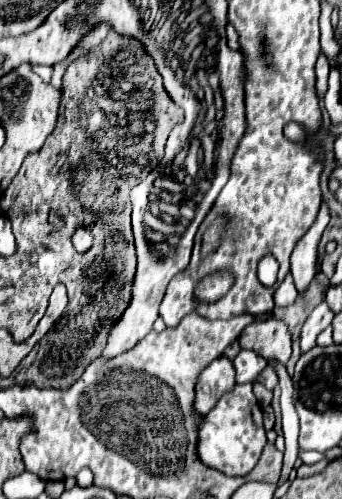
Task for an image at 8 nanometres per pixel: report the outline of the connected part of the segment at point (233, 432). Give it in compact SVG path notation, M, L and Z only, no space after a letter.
M236 385L232 391L224 393L216 407L206 415L198 439L198 457L202 463L224 471L226 475L248 475L258 463L262 449L266 445L266 429L262 419L262 409L252 393L252 385Z

